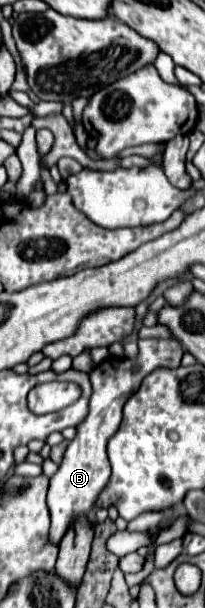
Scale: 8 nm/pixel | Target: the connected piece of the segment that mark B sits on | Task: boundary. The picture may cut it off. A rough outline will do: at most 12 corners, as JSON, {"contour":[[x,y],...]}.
{"contour":[[170,339],[90,371],[88,415],[50,477],[52,543],[92,513],[110,479],[106,443],[154,369],[180,367]]}

